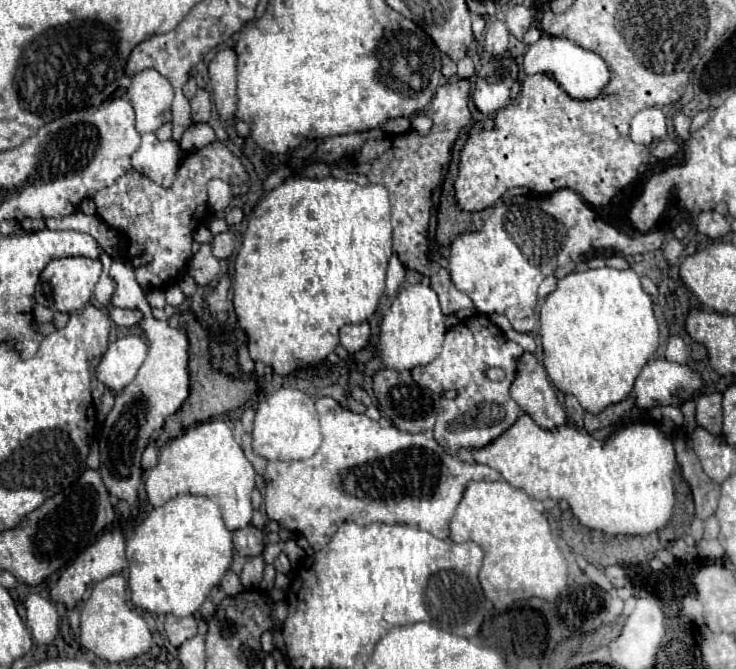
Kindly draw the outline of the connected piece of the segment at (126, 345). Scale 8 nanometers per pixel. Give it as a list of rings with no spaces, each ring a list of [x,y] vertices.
[[[130,333],[108,345],[96,367],[96,379],[110,391],[122,391],[138,373],[146,359],[144,335]]]

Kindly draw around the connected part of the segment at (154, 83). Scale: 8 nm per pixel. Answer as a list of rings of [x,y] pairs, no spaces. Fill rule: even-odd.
[[[144,69],[132,77],[128,99],[136,113],[136,129],[140,133],[156,131],[172,117],[170,105],[174,99],[172,85],[156,69]],[[160,115],[160,121],[158,121]]]

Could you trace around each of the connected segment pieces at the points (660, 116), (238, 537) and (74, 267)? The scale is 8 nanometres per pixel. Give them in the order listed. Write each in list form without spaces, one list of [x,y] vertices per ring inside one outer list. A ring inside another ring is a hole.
[[[650,107],[634,115],[630,125],[630,139],[640,145],[650,145],[666,135],[666,117],[660,109]]]
[[[248,525],[244,529],[238,529],[232,533],[232,541],[234,541],[234,547],[236,551],[242,555],[242,557],[254,557],[254,555],[260,555],[262,549],[264,549],[264,541],[262,541],[262,531],[256,529],[254,525]]]
[[[88,257],[54,259],[46,265],[46,269],[40,275],[40,283],[36,285],[36,295],[34,295],[36,303],[44,307],[52,307],[62,313],[72,313],[90,301],[100,273],[102,273],[100,259],[88,259]]]

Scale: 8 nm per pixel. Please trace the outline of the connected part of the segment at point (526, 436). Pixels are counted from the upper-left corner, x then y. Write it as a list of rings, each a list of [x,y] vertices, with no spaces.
[[[526,413],[518,421],[494,439],[490,445],[474,451],[476,463],[496,469],[510,485],[526,491],[530,497],[544,501],[568,501],[576,519],[588,527],[598,529],[608,535],[648,535],[662,529],[674,509],[674,445],[670,439],[670,429],[652,423],[634,423],[618,429],[606,441],[592,437],[590,433],[578,429],[576,425],[560,425],[558,429],[540,429]]]

